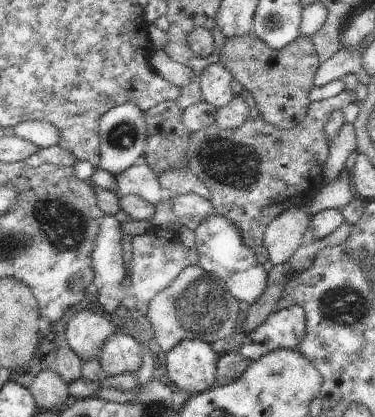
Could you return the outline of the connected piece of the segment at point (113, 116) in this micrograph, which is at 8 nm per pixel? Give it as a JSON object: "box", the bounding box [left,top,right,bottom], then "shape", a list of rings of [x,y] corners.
{"box":[98,103,147,178],"shape":[[[129,103],[111,108],[101,118],[98,132],[100,138],[99,169],[117,178],[121,172],[125,172],[140,162],[145,146],[147,146],[147,122],[143,118],[143,113],[135,104]]]}

